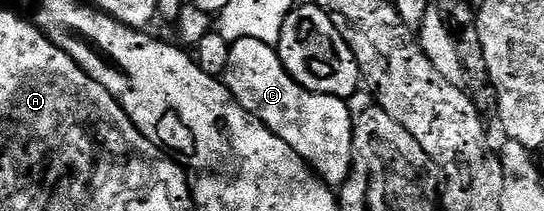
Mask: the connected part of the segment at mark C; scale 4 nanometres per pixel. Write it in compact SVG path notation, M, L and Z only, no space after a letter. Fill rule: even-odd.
M243 39L230 45L223 81L246 114L254 114L272 134L283 139L326 186L330 188L344 186L351 176L352 136L355 125L354 115L352 113L349 115L350 103L346 99L336 98L330 94L312 94L311 91L303 89L286 73L276 49L259 40Z

